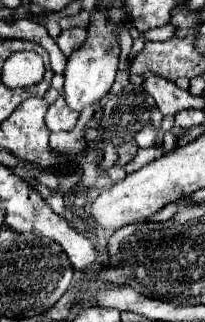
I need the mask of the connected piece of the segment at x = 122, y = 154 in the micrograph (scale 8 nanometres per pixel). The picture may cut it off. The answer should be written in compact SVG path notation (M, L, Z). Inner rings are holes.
M125 142L125 144L117 146L117 152L119 152L119 160L117 160L117 164L125 166L127 162L133 160L133 156L135 156L135 152L137 152L137 144L135 144L135 142Z

